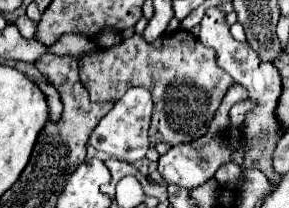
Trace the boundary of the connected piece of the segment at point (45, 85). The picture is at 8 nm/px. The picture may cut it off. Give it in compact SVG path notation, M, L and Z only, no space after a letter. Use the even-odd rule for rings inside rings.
M40 77L36 83L38 83L38 87L40 87L40 89L44 89L44 91L46 91L44 95L46 95L46 101L50 107L51 120L54 122L59 121L61 119L63 104L58 91L52 83L48 83L48 79L42 79L42 77Z

